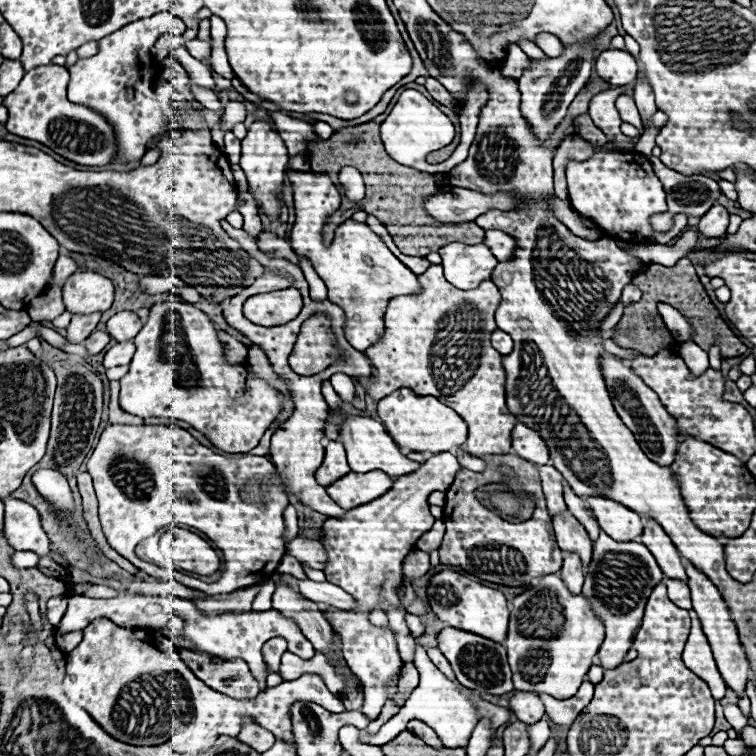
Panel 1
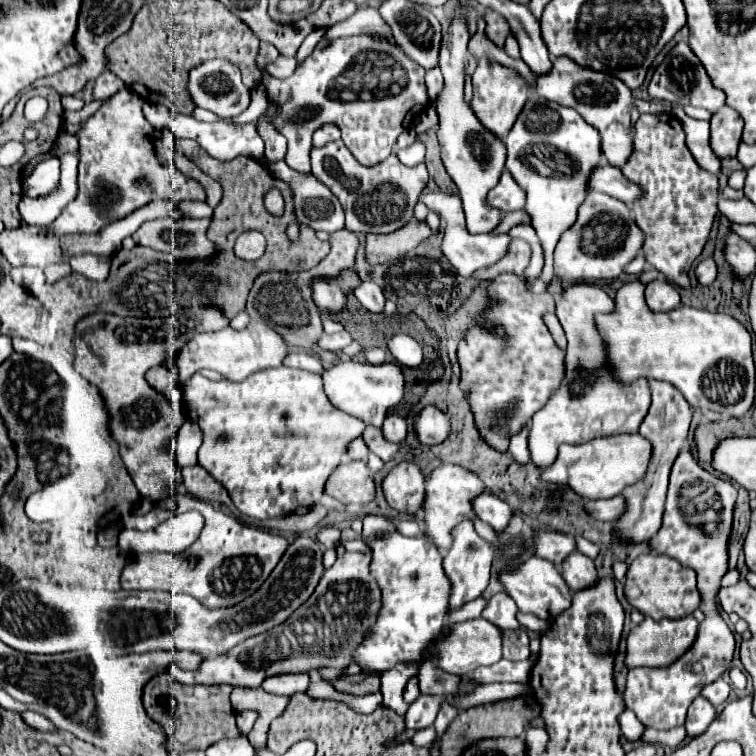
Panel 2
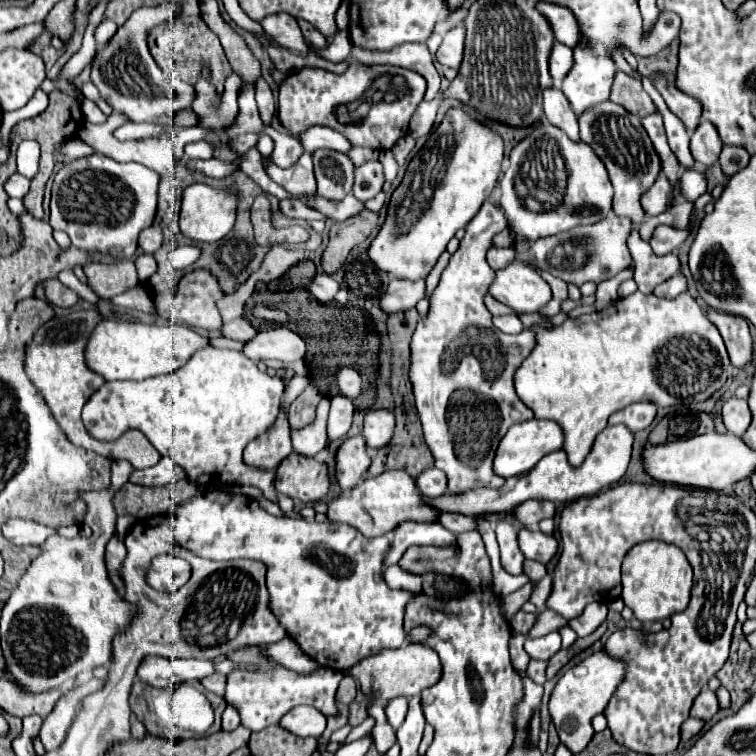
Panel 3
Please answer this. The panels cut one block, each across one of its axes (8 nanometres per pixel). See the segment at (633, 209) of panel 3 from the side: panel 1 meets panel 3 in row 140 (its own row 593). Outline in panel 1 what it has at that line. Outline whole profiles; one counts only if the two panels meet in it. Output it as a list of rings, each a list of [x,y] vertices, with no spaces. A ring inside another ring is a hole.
[[[600,532],[600,538],[594,542],[590,570],[584,582],[584,596],[592,602],[596,616],[606,626],[606,638],[598,650],[602,668],[616,668],[624,662],[626,652],[632,648],[634,634],[642,624],[646,600],[656,584],[664,580],[660,566],[654,556],[640,542],[616,542],[608,534]]]

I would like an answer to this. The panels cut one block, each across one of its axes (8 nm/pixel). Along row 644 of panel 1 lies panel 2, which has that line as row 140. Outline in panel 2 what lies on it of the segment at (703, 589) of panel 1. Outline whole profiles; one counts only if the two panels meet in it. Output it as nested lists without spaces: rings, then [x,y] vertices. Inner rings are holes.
[[[724,106],[712,116],[710,126],[712,126],[710,146],[714,154],[718,158],[734,158],[742,138],[742,126],[744,126],[740,114],[730,106]]]

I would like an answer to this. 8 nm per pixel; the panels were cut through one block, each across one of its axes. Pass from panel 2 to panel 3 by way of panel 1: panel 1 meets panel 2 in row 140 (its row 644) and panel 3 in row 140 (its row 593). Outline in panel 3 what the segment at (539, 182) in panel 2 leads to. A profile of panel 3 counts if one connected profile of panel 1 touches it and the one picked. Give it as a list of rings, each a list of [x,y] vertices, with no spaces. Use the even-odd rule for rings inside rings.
[[[552,124],[532,128],[512,152],[500,180],[500,206],[514,234],[538,240],[584,224],[596,224],[612,212],[612,184],[608,172],[592,148],[572,142]]]

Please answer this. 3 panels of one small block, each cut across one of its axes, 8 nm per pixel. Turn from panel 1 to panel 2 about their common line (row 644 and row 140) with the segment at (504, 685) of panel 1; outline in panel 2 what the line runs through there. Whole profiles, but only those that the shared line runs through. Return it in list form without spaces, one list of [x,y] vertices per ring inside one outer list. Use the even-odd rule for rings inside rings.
[[[458,10],[456,18],[444,36],[442,52],[440,52],[440,70],[444,72],[444,90],[440,92],[436,106],[440,116],[440,128],[438,128],[438,142],[442,148],[442,162],[446,166],[446,172],[458,186],[464,212],[466,212],[466,226],[470,234],[488,234],[492,232],[504,212],[498,208],[492,208],[486,202],[486,194],[490,190],[490,170],[504,170],[506,162],[506,146],[504,142],[494,136],[488,128],[480,124],[470,104],[464,102],[464,62],[468,58],[468,30],[466,30],[466,12]]]

